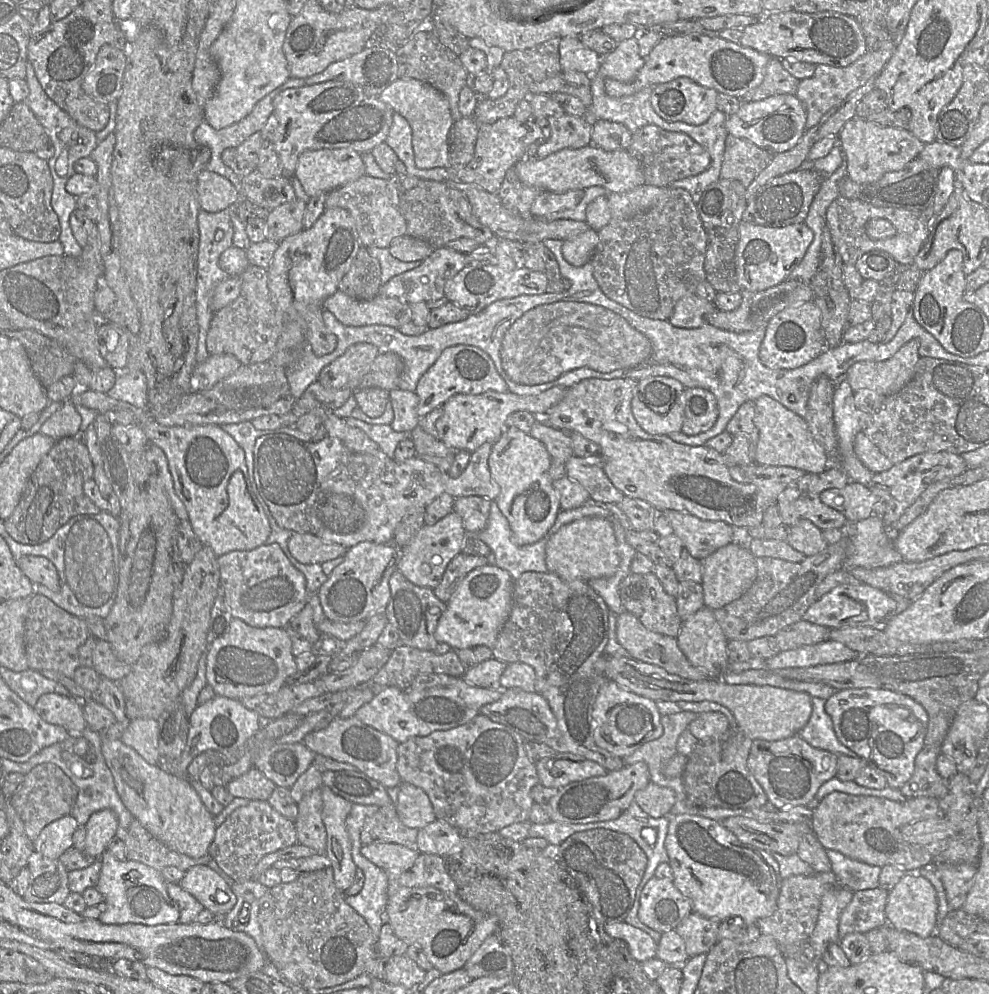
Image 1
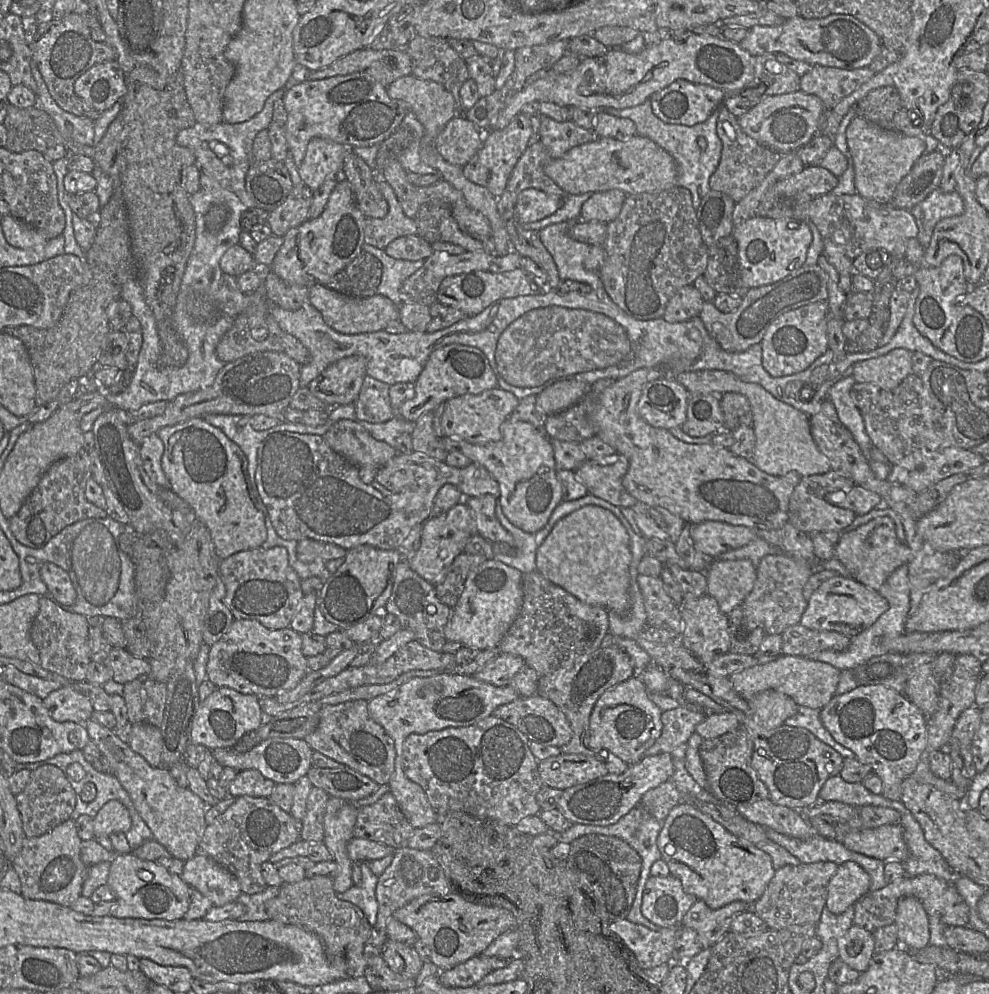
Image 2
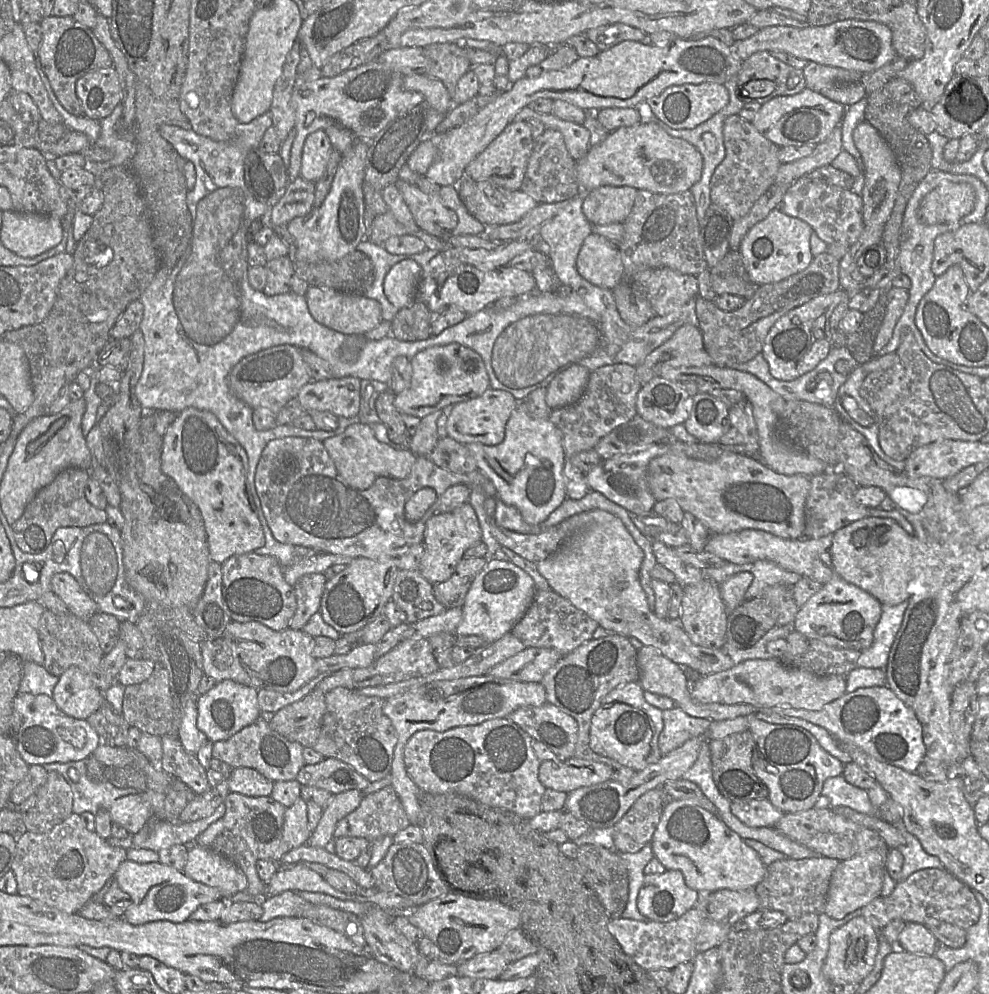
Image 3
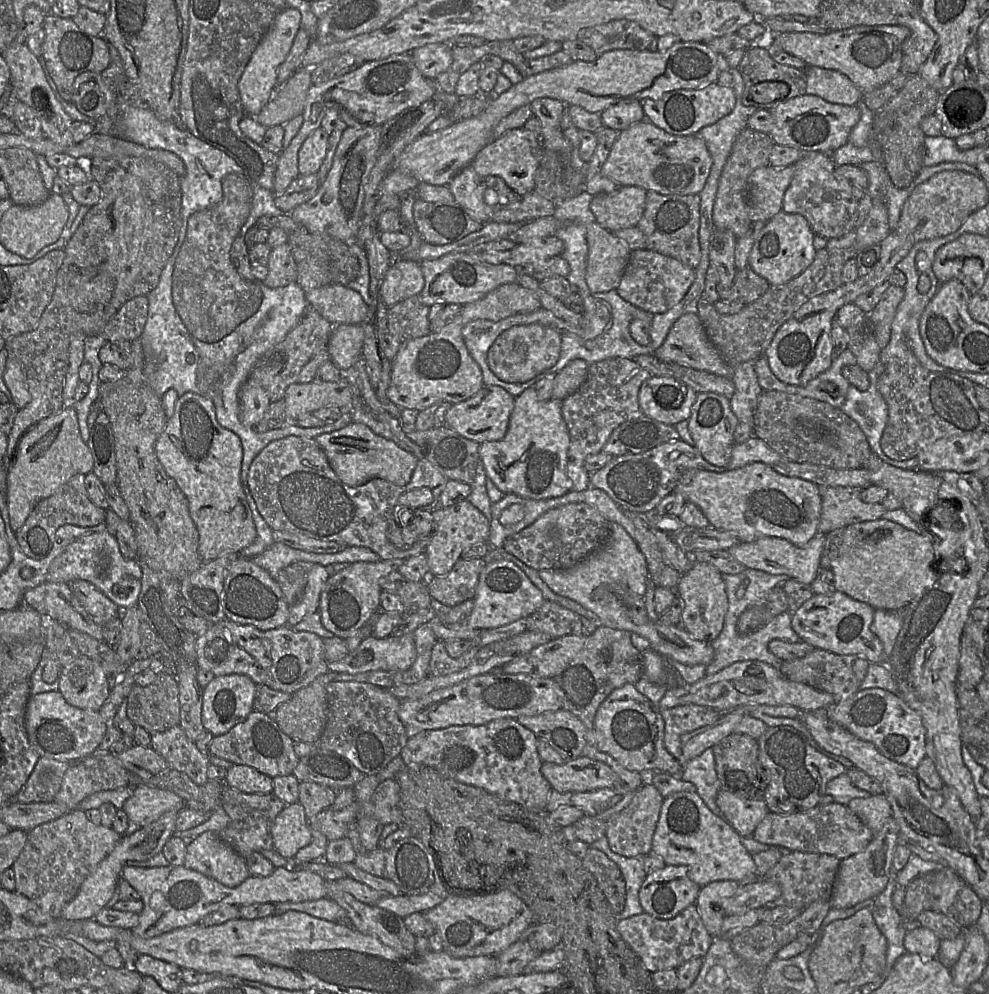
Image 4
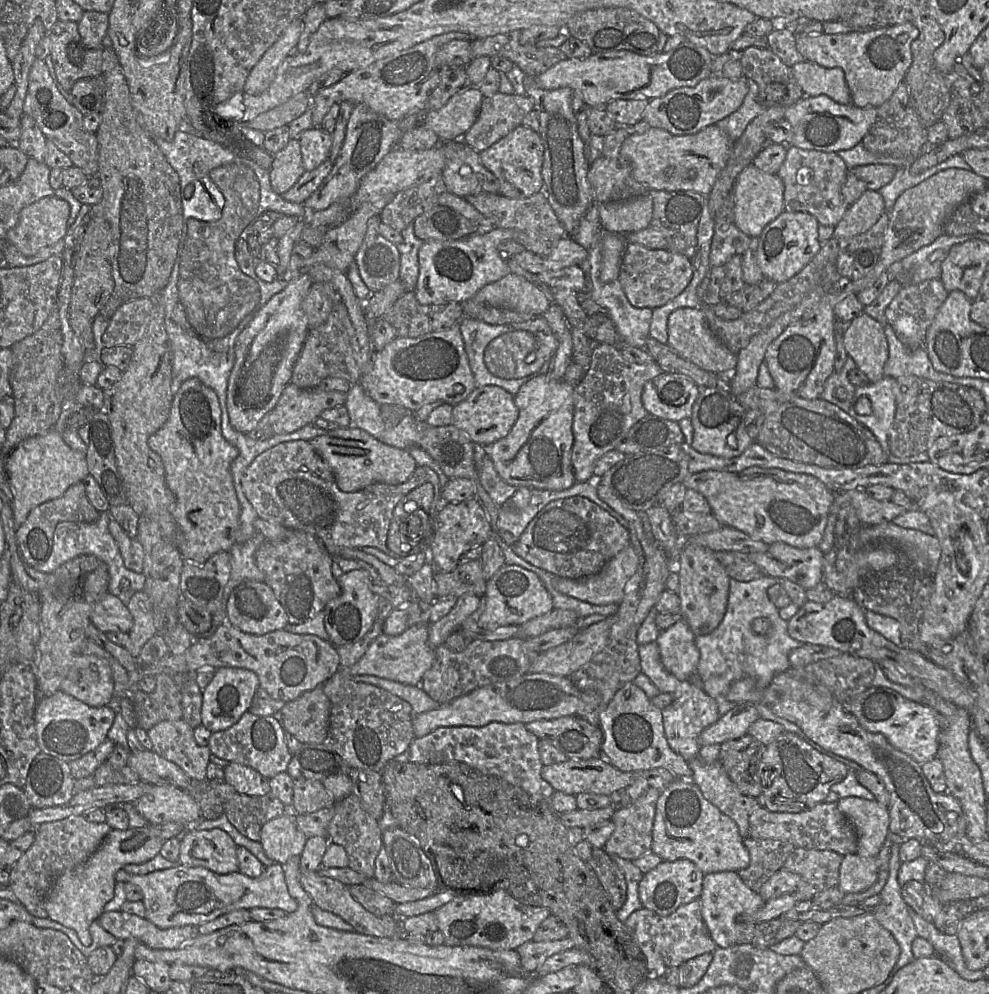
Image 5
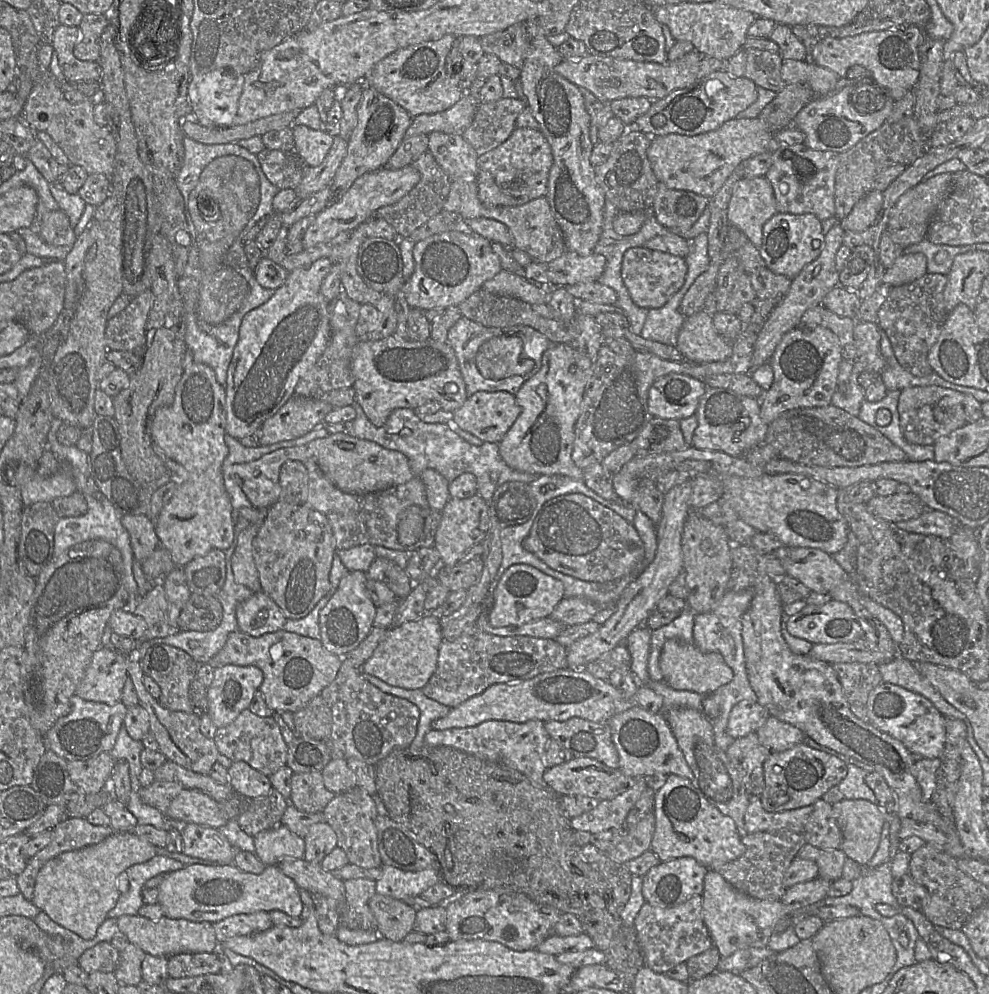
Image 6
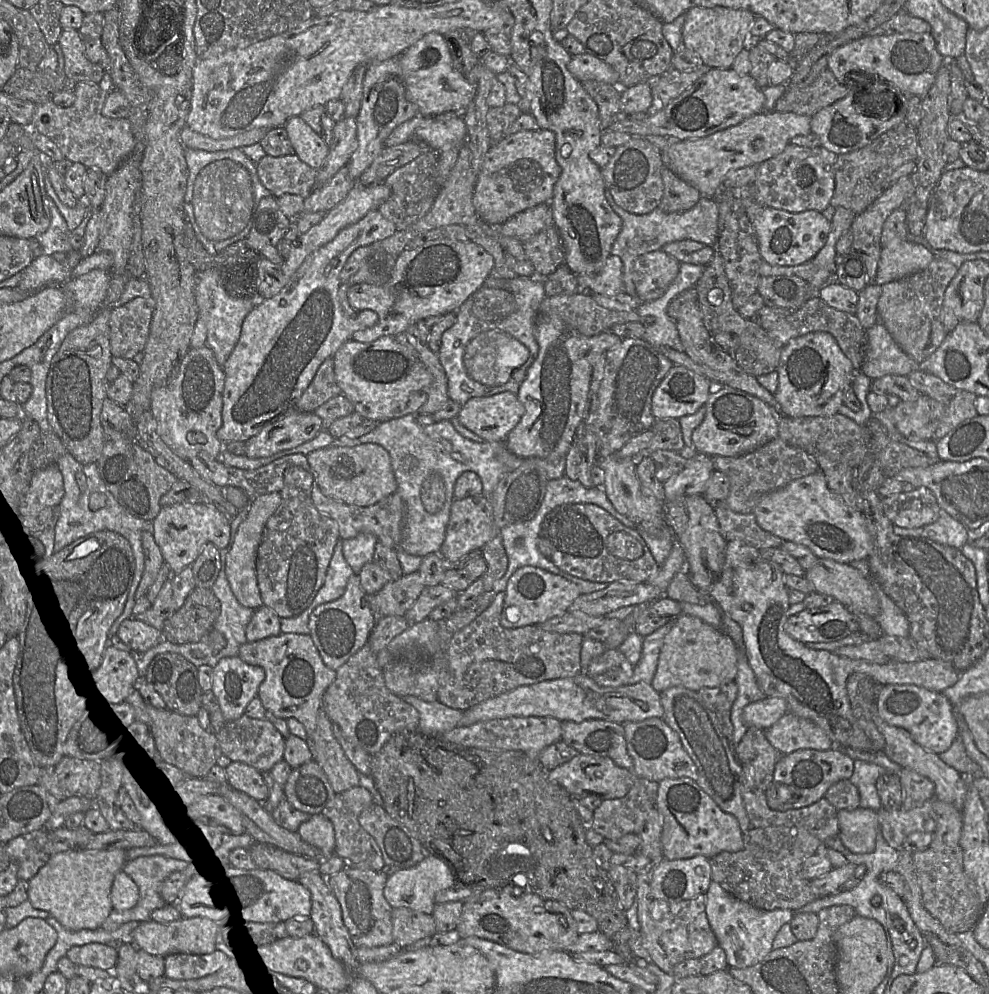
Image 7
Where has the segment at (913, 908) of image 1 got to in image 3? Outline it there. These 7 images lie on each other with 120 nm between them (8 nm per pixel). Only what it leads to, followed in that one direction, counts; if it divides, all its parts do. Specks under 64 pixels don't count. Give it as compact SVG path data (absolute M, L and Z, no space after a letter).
M907 922L898 937L899 948L913 954L934 955L939 943L927 926Z

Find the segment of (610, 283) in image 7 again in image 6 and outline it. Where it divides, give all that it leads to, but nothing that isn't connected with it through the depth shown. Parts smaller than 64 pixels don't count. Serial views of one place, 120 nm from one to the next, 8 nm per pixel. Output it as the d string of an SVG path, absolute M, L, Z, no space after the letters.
M569 249L550 262L532 261L525 269L525 278L547 288L564 287L579 282L597 281L604 271L606 258L593 252L581 256Z

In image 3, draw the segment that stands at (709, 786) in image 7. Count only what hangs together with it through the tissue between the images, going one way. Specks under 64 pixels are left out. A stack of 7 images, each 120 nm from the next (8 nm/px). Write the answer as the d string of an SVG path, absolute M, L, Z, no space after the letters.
M768 799L732 802L730 809L744 825L753 828L774 828L785 814L774 807Z

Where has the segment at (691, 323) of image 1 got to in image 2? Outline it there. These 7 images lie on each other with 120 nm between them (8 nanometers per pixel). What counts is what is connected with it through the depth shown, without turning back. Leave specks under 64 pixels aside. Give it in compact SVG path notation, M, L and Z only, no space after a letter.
M695 286L680 288L667 303L663 318L669 323L685 322L699 316L704 300Z

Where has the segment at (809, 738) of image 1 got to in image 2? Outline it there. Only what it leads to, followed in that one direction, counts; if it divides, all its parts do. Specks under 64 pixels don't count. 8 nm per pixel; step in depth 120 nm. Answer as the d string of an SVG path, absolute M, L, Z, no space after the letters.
M799 707L798 712L788 718L784 725L789 727L805 728L818 740L837 751L843 758L854 758L855 754L850 749L836 742L824 727L820 719L820 710L808 707Z

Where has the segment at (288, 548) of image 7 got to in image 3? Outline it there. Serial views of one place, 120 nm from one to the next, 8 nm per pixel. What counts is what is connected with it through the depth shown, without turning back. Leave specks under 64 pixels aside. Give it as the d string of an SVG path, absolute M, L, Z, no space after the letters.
M311 573L296 582L293 590L297 606L288 628L302 630L310 617L319 611L326 581L323 573Z

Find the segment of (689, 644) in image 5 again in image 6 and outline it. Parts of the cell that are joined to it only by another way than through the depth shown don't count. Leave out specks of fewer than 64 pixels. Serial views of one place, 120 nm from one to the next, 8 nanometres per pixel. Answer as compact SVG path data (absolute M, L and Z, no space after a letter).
M685 608L672 622L651 632L650 654L647 666L651 680L663 681L659 658L663 645L667 640L675 639L686 644L694 643L693 625L695 615L692 610Z

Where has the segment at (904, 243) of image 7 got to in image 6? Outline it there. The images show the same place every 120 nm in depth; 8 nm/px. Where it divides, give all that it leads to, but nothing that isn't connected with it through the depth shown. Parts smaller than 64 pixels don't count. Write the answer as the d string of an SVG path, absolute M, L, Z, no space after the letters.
M922 253L902 254L900 255L893 265L886 268L882 283L890 286L899 286L913 282L916 279L924 276L927 273L927 258Z

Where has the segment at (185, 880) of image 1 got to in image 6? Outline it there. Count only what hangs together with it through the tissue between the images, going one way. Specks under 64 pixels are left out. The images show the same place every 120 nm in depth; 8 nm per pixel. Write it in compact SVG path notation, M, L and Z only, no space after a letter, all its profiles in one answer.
M187 823L181 834L183 854L214 864L234 864L237 852L219 829Z

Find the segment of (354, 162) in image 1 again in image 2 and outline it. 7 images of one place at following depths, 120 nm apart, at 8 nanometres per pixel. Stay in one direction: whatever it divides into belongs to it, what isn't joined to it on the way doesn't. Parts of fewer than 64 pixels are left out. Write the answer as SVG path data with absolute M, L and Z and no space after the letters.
M320 137L312 138L298 173L303 183L311 190L317 190L331 177L341 177L344 157L348 147Z

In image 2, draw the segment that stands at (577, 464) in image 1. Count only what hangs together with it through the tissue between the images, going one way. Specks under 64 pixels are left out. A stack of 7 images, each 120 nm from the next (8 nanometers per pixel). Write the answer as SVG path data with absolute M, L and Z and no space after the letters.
M619 454L603 457L587 458L574 470L574 474L587 488L588 493L601 498L617 507L632 508L638 501L627 492L622 484L622 479L629 468L628 459Z

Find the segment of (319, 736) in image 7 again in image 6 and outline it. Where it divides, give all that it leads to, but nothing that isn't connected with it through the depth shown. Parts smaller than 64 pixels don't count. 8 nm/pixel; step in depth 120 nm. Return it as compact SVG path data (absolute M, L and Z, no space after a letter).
M331 748L332 759L322 770L325 787L332 793L340 794L356 788L357 777L348 766L346 758L336 748Z

